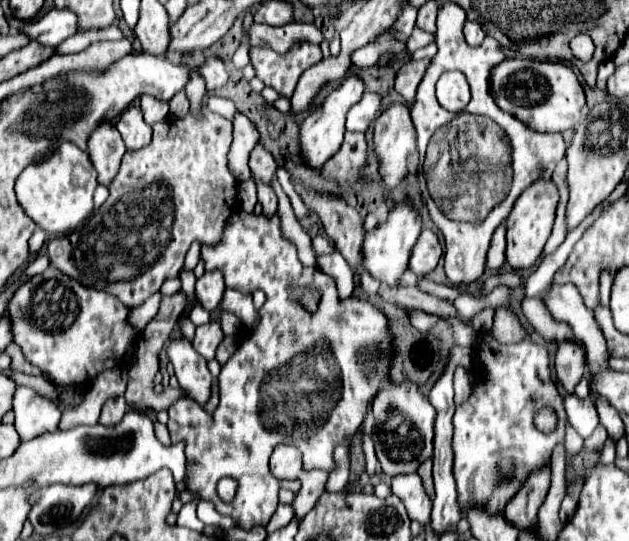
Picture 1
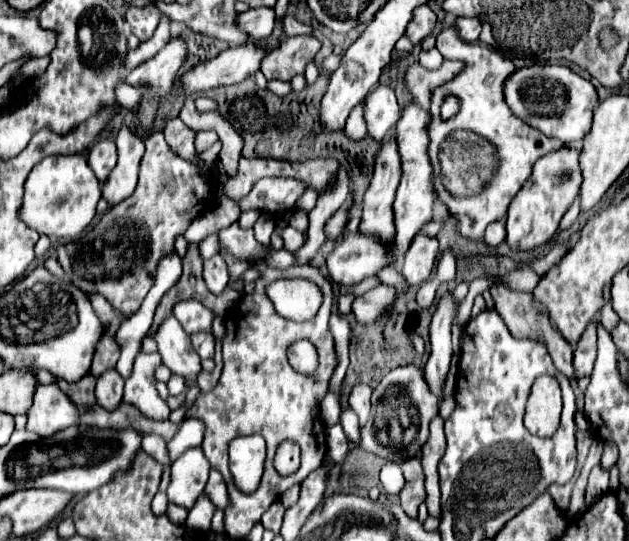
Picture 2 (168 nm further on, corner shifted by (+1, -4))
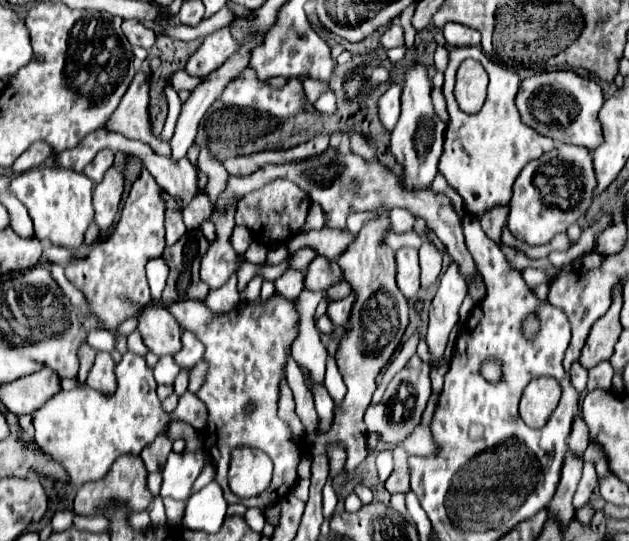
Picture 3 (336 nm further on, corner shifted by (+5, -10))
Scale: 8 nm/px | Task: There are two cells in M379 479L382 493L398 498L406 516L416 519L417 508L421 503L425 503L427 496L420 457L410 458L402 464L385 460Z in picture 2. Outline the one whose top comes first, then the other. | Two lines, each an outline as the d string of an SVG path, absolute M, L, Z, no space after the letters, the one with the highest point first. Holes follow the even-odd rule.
M420 457L410 458L402 462L401 469L404 474L405 485L400 491L398 500L406 516L416 519L417 508L421 503L425 503L425 473L423 472Z
M385 460L379 473L380 485L382 493L390 497L399 497L400 491L405 485L404 474L400 463Z

